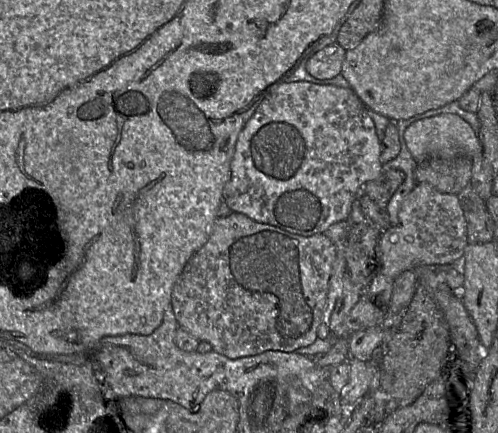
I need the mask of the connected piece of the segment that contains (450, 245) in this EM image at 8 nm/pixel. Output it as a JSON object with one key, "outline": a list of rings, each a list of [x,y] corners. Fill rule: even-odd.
{"outline":[[[428,183],[416,184],[402,202],[399,224],[390,225],[381,235],[379,273],[395,280],[402,272],[415,269],[420,265],[450,264],[464,256],[464,250],[468,244],[466,220],[458,196],[442,193]]]}

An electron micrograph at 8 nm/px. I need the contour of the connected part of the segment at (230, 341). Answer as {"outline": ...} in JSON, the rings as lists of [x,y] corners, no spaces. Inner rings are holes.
{"outline":[[[237,212],[227,217],[218,217],[212,226],[208,241],[190,258],[173,287],[171,304],[179,327],[184,328],[200,342],[208,342],[213,351],[229,359],[254,356],[270,350],[294,352],[307,347],[318,338],[317,332],[327,303],[336,251],[335,244],[324,233],[311,236],[297,235],[273,225],[257,224],[246,215]]]}

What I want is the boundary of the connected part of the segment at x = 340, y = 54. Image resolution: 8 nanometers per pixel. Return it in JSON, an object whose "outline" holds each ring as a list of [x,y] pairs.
{"outline":[[[337,43],[308,54],[305,60],[307,72],[317,79],[330,79],[341,73],[346,51]]]}

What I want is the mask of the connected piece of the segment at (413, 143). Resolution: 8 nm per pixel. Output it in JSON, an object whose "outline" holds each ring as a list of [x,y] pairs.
{"outline":[[[441,114],[419,120],[405,130],[404,139],[417,163],[428,158],[451,159],[460,156],[473,160],[481,152],[478,133],[468,122],[456,114]]]}

